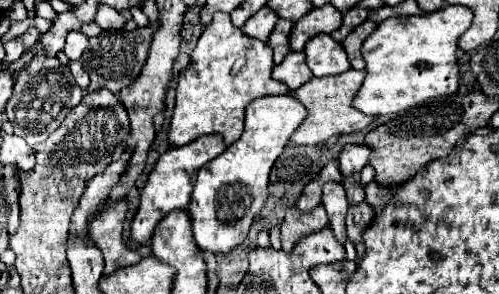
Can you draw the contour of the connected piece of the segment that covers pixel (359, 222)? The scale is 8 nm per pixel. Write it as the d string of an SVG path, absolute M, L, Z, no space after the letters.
M361 202L361 204L349 208L349 214L347 214L347 236L357 248L357 258L363 258L361 232L363 232L363 228L367 228L367 224L371 224L371 218L375 218L375 214L373 214L373 208L367 202Z

